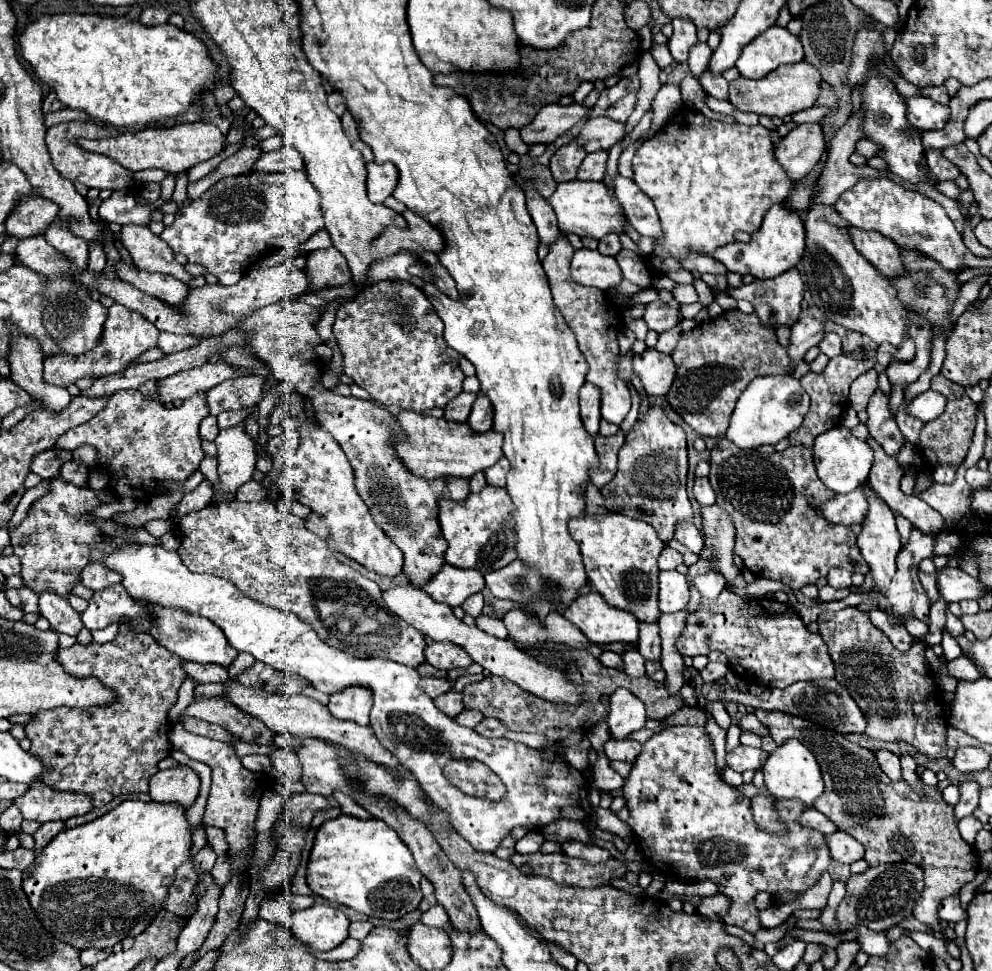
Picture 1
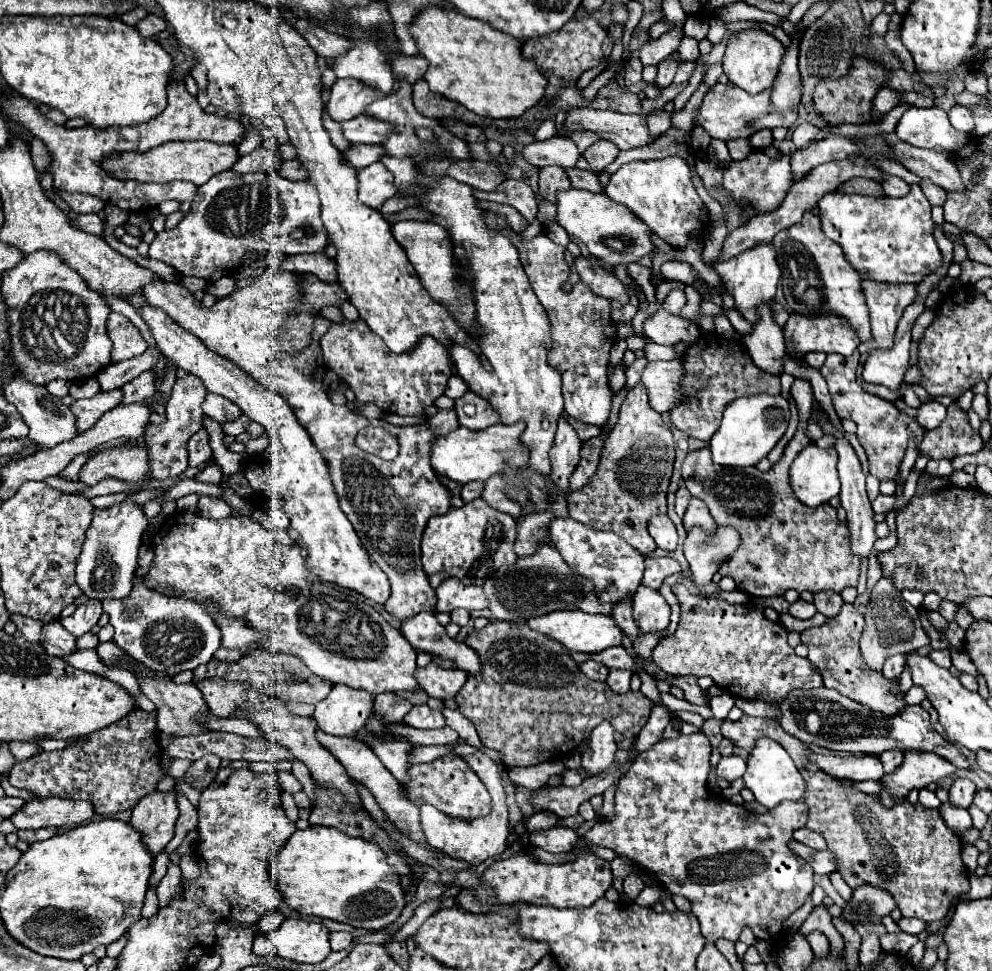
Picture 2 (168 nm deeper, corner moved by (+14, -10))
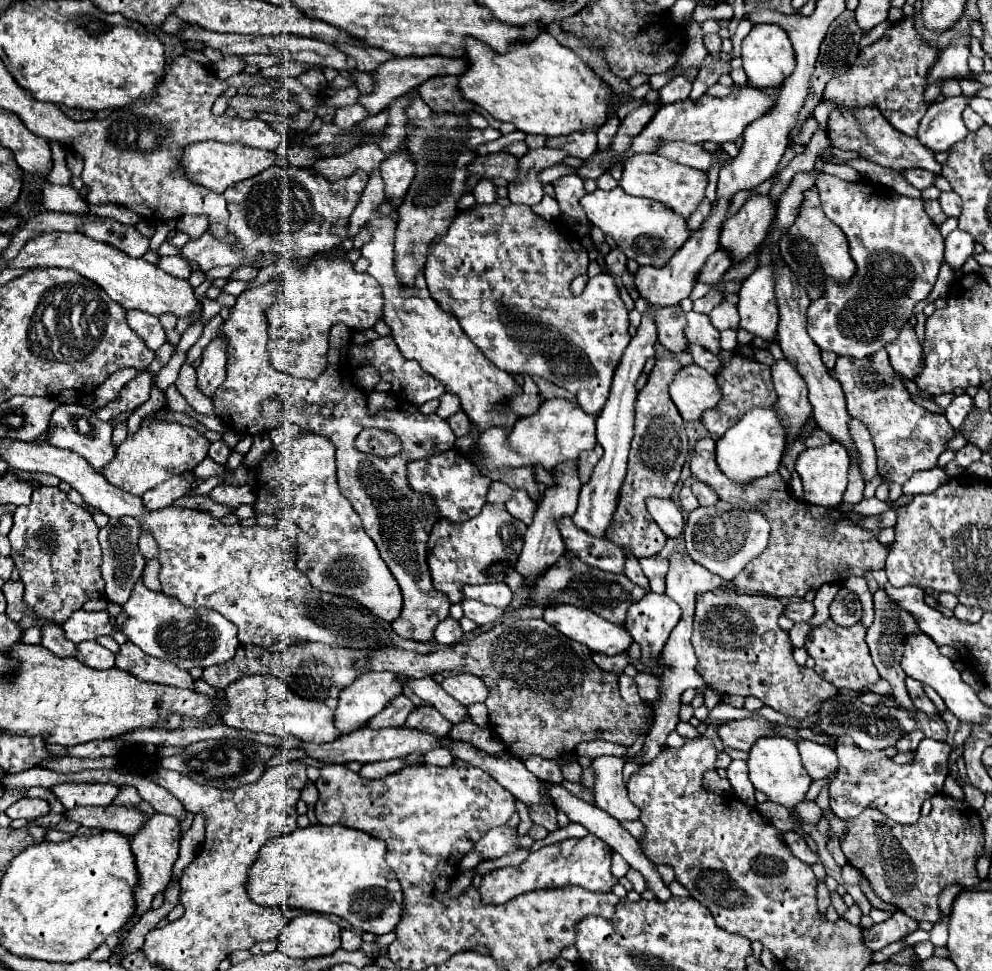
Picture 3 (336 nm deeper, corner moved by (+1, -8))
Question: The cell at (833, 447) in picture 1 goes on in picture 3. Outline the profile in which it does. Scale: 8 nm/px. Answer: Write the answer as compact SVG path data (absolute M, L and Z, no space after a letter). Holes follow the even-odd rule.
M829 443L823 447L815 449L805 449L795 463L795 469L803 481L803 491L805 491L805 501L821 507L835 507L841 503L841 497L847 489L847 475L849 475L849 455L843 445L839 443Z

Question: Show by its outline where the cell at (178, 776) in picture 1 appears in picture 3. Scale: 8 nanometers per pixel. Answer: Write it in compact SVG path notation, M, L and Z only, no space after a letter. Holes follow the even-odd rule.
M153 813L147 819L147 825L143 825L143 829L139 833L135 833L135 837L131 839L131 849L137 861L137 869L139 869L139 887L135 889L135 897L137 897L137 913L135 919L125 925L123 933L137 923L139 915L143 915L149 907L151 907L151 899L155 893L163 891L169 881L171 881L171 869L173 863L177 861L179 855L179 839L181 839L181 831L179 831L179 821L173 815L165 815L165 813Z

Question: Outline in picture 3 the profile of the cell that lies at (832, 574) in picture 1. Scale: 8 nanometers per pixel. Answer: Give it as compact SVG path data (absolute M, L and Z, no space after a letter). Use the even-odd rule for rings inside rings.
M841 587L831 603L831 619L841 627L851 627L861 621L861 603L855 593Z

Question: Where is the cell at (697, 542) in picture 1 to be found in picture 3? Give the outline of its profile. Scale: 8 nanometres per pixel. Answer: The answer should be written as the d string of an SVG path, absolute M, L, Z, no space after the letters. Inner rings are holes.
M653 497L653 499L647 499L647 509L667 537L679 537L683 533L685 519L673 501Z

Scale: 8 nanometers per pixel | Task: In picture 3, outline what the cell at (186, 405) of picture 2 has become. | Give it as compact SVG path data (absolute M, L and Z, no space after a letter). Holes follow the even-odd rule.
M221 337L213 339L201 357L201 365L197 367L197 387L205 397L213 397L217 387L227 377L227 351L225 341Z

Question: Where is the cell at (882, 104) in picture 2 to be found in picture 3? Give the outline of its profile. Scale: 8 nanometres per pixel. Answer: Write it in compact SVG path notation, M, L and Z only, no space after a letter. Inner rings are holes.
M965 39L953 41L949 45L949 49L941 53L937 65L931 67L931 71L927 75L927 85L935 83L935 81L941 81L945 77L975 81L969 65L967 65L967 57L969 57L969 43Z

